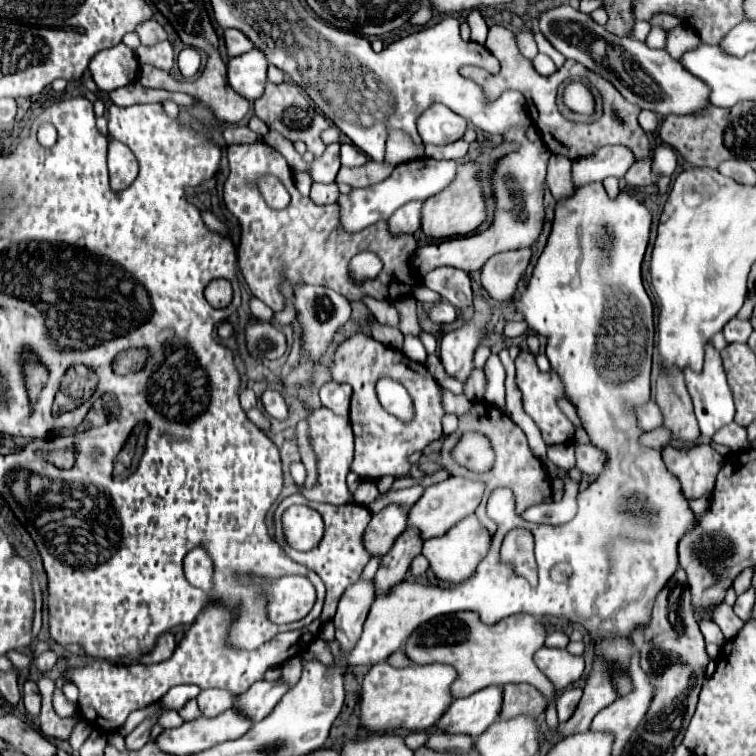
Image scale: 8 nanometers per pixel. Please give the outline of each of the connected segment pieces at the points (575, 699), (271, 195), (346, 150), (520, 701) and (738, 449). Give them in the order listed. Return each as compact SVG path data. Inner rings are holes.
M570 687L558 695L558 719L560 721L568 721L572 717L576 705L580 703L580 697L582 697L580 687Z
M262 175L262 179L258 179L258 191L262 191L262 197L272 209L284 209L290 203L290 193L274 175Z
M352 143L342 145L340 157L342 157L342 165L346 165L346 167L362 167L368 161L368 157L362 151L358 151L358 147L354 147Z
M504 685L502 693L502 715L498 719L514 719L518 715L540 717L546 709L546 699L532 685Z
M730 423L730 425L722 427L722 431L718 431L712 437L712 441L730 447L734 453L742 453L742 451L746 451L750 447L748 439L746 439L746 429L736 425L736 423Z

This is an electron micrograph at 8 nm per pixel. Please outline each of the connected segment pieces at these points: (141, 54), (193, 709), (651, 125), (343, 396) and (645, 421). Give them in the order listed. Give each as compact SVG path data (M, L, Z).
M162 41L162 43L152 45L152 47L140 45L135 53L140 64L154 65L154 67L164 69L164 71L170 71L174 65L174 49L168 41Z
M190 699L190 701L178 711L178 715L180 715L184 721L192 721L192 719L200 717L200 709L198 709L198 705L196 705L196 699Z
M642 111L642 113L638 115L638 123L640 123L640 127L642 127L646 133L652 133L652 131L658 129L658 119L656 119L656 115L654 115L652 111Z
M326 382L319 390L319 398L324 407L332 409L336 415L348 417L352 388L337 382Z
M648 401L648 405L642 405L638 407L636 411L638 415L638 423L644 431L652 431L656 427L662 425L662 417L660 417L660 407L654 403L654 401Z

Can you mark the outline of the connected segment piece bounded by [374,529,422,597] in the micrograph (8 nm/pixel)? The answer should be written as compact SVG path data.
M406 529L394 543L394 547L390 549L390 553L380 561L378 573L374 575L374 589L376 589L376 597L382 595L382 591L390 591L390 587L398 585L412 559L418 557L422 551L422 539L418 535L418 531L414 529Z

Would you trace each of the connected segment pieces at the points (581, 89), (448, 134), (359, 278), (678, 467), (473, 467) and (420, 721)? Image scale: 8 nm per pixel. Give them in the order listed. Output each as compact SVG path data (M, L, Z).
M568 83L564 89L564 105L572 113L592 115L594 113L594 95L584 83Z
M434 103L418 117L418 133L426 145L448 145L458 141L466 131L466 119Z
M364 251L358 253L352 261L350 261L350 277L356 283L362 283L364 279L376 279L382 271L382 261L378 259L378 255Z
M700 443L688 449L666 447L662 457L666 467L680 479L686 499L712 495L716 475L722 469L722 455L710 445Z
M466 431L460 437L460 443L452 449L452 459L474 473L486 473L494 465L495 455L484 435L478 431Z
M388 663L372 665L362 683L360 699L360 727L368 733L388 733L394 729L428 729L432 727L446 707L452 703L450 685L456 671L450 665L410 665L396 669Z

